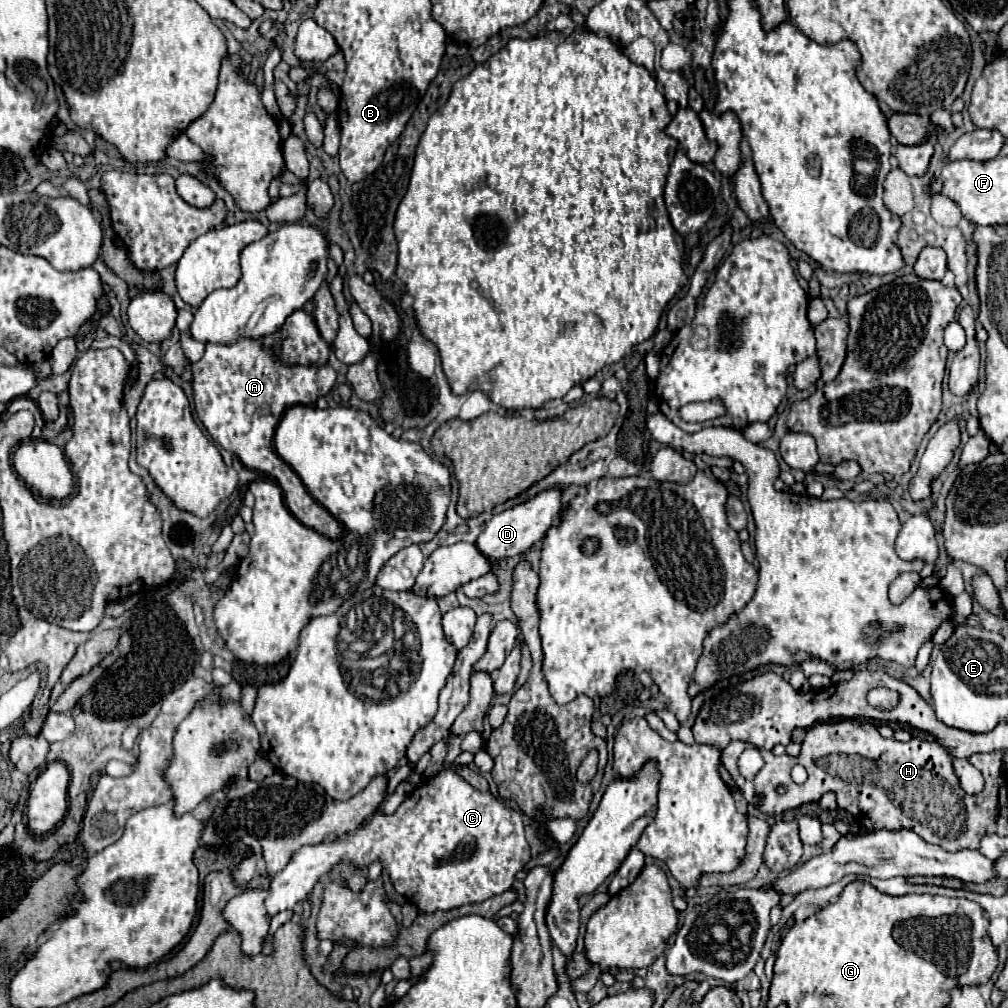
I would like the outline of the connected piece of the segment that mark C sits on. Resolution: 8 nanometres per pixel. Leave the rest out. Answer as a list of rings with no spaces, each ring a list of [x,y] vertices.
[[[440,770],[434,778],[426,780],[422,786],[412,790],[410,796],[398,806],[394,816],[376,814],[368,824],[360,826],[356,832],[336,838],[334,842],[300,848],[286,864],[286,868],[270,880],[270,894],[264,902],[268,916],[272,918],[280,910],[292,908],[296,903],[305,900],[316,880],[326,874],[336,862],[366,866],[372,864],[376,858],[388,870],[394,888],[400,894],[408,896],[420,912],[436,912],[452,910],[464,904],[484,902],[492,896],[510,890],[516,880],[516,872],[520,872],[530,860],[530,846],[524,836],[524,822],[520,812],[502,804],[492,792],[480,792],[472,788],[454,770]]]

